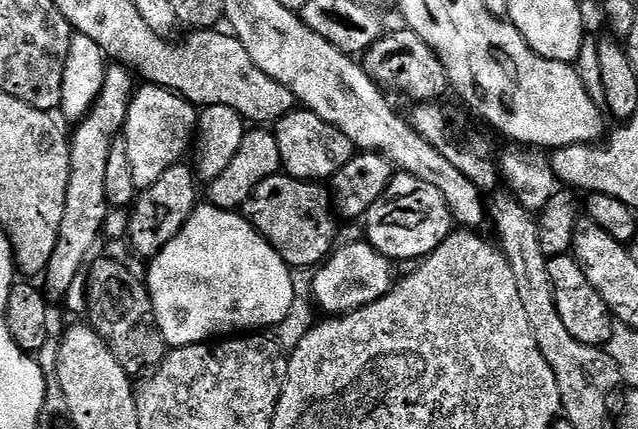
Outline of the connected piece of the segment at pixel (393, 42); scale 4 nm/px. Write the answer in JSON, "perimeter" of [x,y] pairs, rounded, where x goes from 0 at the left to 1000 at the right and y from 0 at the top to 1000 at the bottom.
{"perimeter":[[[635,61],[625,68],[625,75],[607,72],[582,112],[574,114],[564,140],[567,161],[592,193],[594,205],[613,217],[632,214],[643,238],[691,235],[691,224],[705,214],[702,163],[696,163],[696,145],[690,145],[677,107],[671,107],[658,79]]]}

